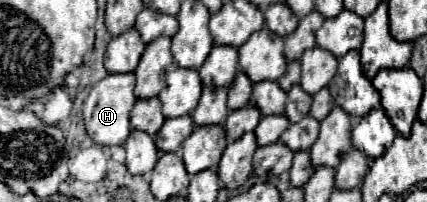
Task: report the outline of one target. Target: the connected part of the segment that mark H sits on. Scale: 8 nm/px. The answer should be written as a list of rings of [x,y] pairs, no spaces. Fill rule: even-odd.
[[[108,74],[102,78],[88,94],[84,102],[84,124],[88,136],[102,146],[112,146],[112,144],[124,144],[128,134],[130,134],[130,120],[128,114],[136,102],[134,96],[134,74]]]

